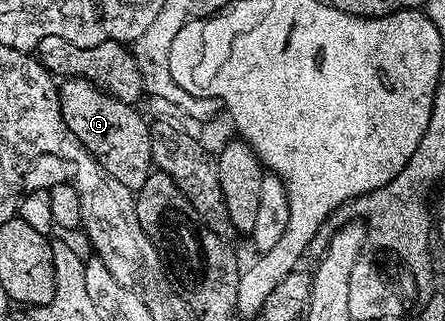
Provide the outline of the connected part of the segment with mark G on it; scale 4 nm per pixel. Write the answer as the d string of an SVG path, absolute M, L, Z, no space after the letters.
M70 76L63 82L66 83L58 86L58 106L62 109L64 124L68 124L77 140L107 172L120 180L120 184L132 192L138 191L152 172L147 119L142 119L131 103L113 98L88 78Z

